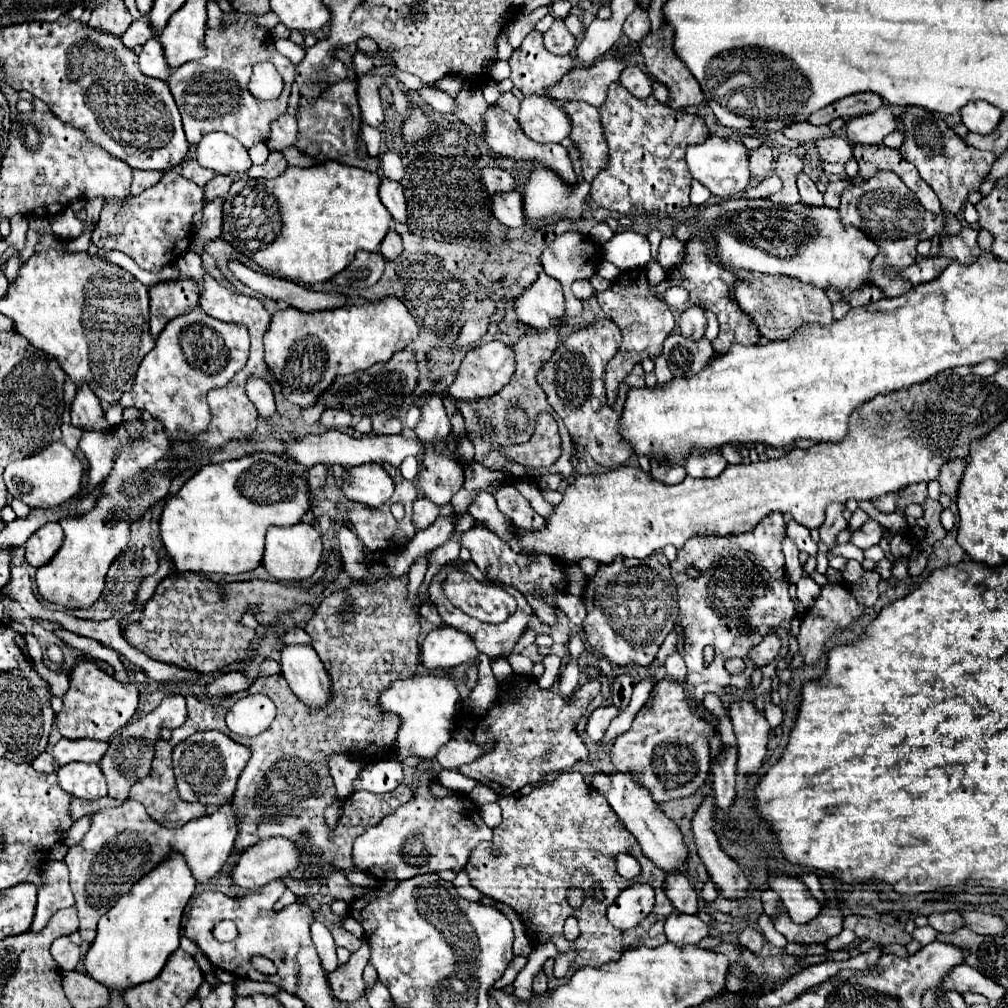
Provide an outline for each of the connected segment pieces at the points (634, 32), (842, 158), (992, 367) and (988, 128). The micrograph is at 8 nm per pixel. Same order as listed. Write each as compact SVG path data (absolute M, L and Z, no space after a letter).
M637 7L625 21L623 25L623 33L631 39L631 41L641 41L647 33L651 31L651 25L649 25L649 17L647 17L647 11Z
M839 135L829 137L829 139L819 139L817 151L819 151L821 159L827 163L847 163L849 159L853 159L851 143Z
M983 361L979 365L973 367L973 375L981 375L981 377L987 377L987 375L993 375L995 371L999 369L999 365L995 365L995 361Z
M973 101L961 109L961 121L969 131L987 135L999 125L1001 111L987 101Z

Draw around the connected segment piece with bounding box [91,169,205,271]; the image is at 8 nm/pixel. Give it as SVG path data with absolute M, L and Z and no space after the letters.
M171 169L165 171L157 185L141 195L125 197L125 201L107 201L93 229L91 241L99 249L123 251L141 269L157 271L161 265L175 263L187 251L193 235L193 215L201 211L203 205L203 189Z

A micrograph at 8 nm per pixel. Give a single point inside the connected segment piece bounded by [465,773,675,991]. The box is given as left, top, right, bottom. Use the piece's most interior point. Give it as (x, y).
(563, 834)

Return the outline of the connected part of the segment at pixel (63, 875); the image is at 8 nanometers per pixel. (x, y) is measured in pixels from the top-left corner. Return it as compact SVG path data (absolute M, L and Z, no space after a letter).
M49 861L41 873L41 879L43 885L39 889L37 911L31 931L41 931L55 911L75 903L73 893L69 889L69 869L63 861Z

